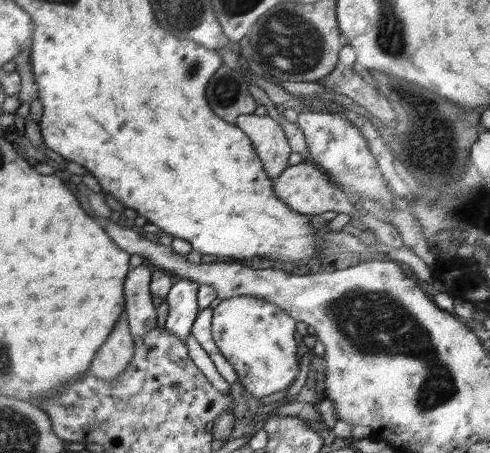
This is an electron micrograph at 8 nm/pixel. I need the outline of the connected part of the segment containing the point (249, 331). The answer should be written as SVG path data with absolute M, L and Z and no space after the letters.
M252 295L230 296L213 305L212 337L237 375L237 384L255 398L281 392L297 379L296 320L282 308Z

